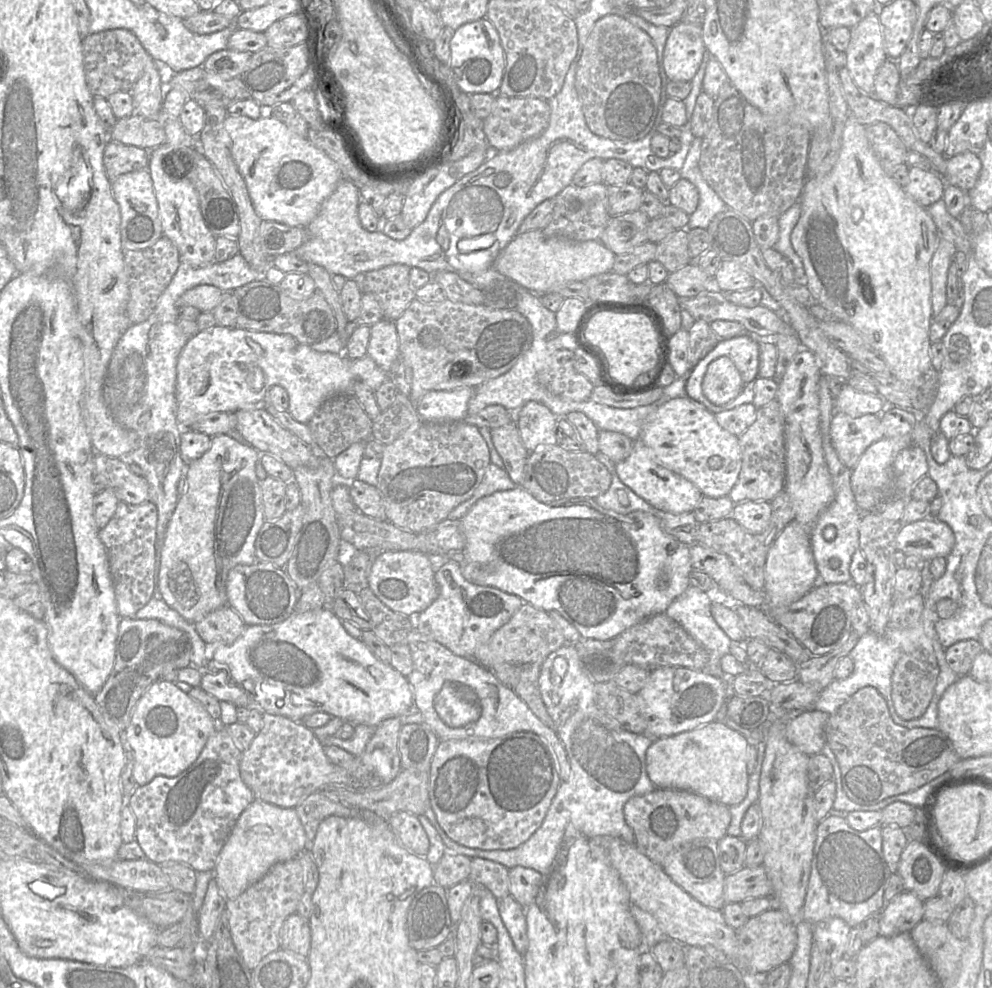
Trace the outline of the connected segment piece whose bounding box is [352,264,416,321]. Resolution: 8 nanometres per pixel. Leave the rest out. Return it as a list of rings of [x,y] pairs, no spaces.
[[[393,264],[356,275],[355,281],[362,293],[375,295],[380,303],[383,319],[396,321],[416,298],[409,281],[410,267]]]

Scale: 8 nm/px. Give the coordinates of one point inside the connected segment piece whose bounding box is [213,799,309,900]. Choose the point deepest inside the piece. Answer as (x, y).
(264, 835)

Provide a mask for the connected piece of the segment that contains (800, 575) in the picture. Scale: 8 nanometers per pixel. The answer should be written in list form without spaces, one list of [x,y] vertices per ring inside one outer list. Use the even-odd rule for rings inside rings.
[[[797,521],[789,523],[770,547],[764,567],[765,591],[769,597],[772,615],[783,615],[787,607],[800,600],[819,582],[818,571],[812,553],[811,530]]]

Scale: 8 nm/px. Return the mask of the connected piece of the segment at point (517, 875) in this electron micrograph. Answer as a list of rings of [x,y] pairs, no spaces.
[[[521,866],[509,869],[510,896],[523,907],[531,904],[543,882],[544,876],[533,869]]]

